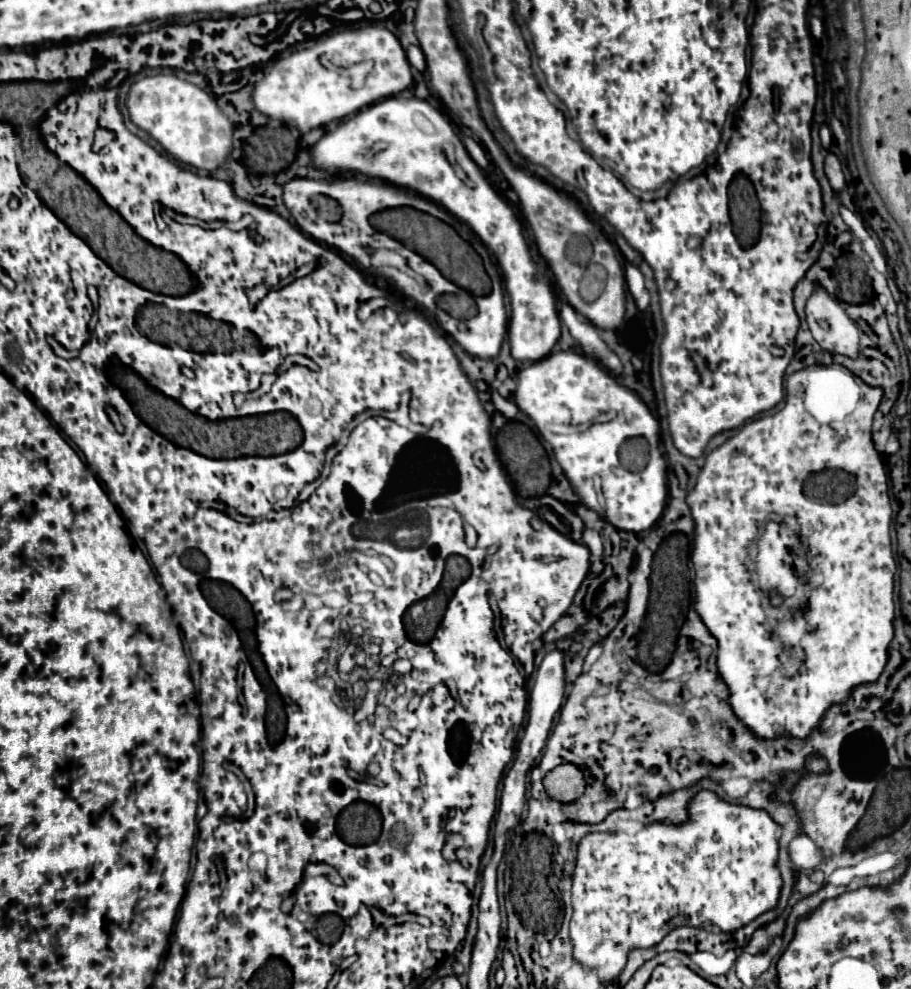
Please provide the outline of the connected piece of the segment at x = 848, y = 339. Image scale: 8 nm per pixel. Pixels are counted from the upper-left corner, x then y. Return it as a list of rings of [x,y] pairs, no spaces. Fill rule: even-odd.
[[[825,289],[813,291],[813,295],[807,299],[805,315],[813,339],[825,351],[857,359],[859,333],[837,299],[833,299]]]

